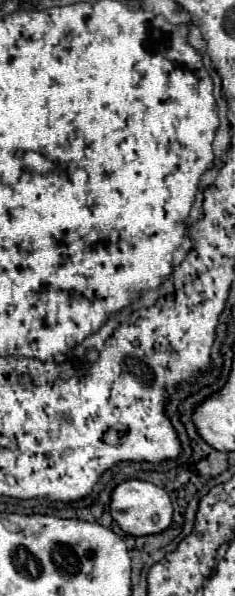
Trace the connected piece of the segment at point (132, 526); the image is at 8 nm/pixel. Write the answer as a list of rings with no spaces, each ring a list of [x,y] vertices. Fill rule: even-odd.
[[[130,479],[120,483],[114,491],[112,491],[112,501],[110,501],[110,513],[114,517],[114,521],[120,525],[120,529],[128,535],[134,537],[144,537],[144,535],[156,535],[162,533],[170,527],[172,523],[172,503],[168,493],[152,483],[146,481],[138,481],[138,479]]]

